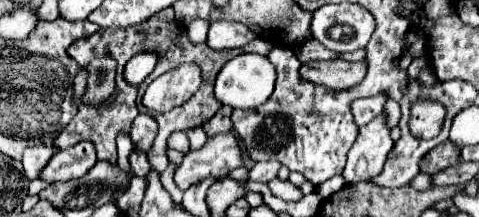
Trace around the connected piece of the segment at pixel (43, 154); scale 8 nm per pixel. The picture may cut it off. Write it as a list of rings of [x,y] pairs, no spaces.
[[[44,144],[24,150],[24,158],[22,158],[24,176],[28,180],[36,180],[38,172],[48,164],[48,158],[52,158],[52,154],[54,154],[54,148],[52,146],[44,146]]]

